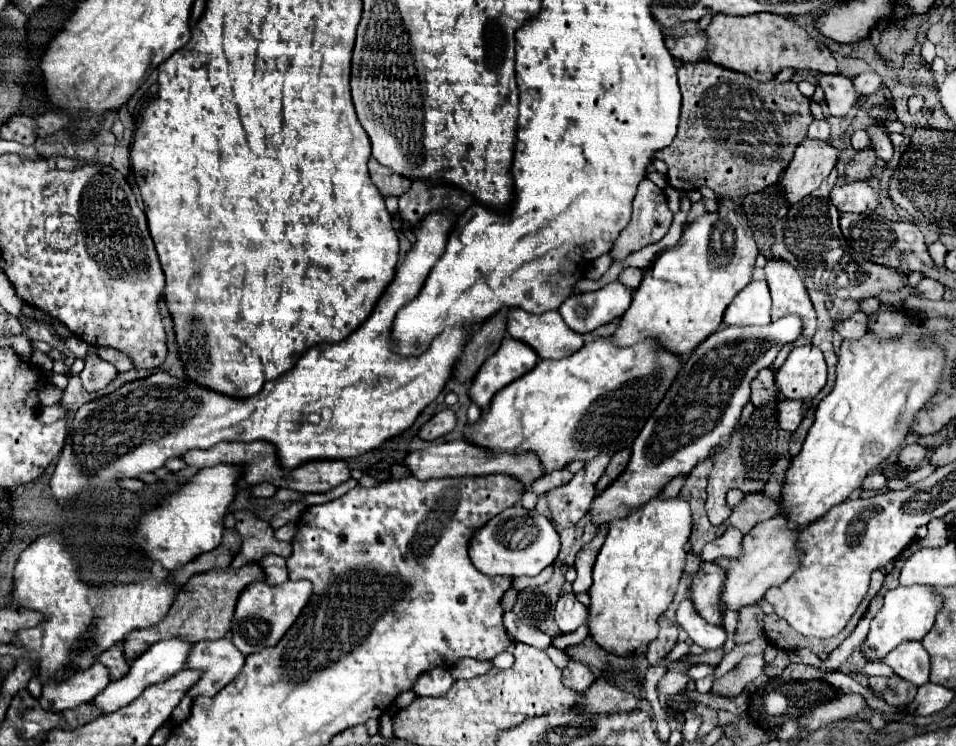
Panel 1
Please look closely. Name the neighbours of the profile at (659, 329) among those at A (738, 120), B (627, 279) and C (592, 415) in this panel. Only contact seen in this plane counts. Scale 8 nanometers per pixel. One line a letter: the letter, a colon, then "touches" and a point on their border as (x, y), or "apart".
A: touches (726, 196)
B: touches (640, 282)
C: touches (645, 339)

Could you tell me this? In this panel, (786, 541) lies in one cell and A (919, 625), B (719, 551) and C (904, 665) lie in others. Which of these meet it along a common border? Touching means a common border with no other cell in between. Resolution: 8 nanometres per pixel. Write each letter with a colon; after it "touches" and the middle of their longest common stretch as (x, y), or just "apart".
A: apart
B: touches (733, 557)
C: apart

